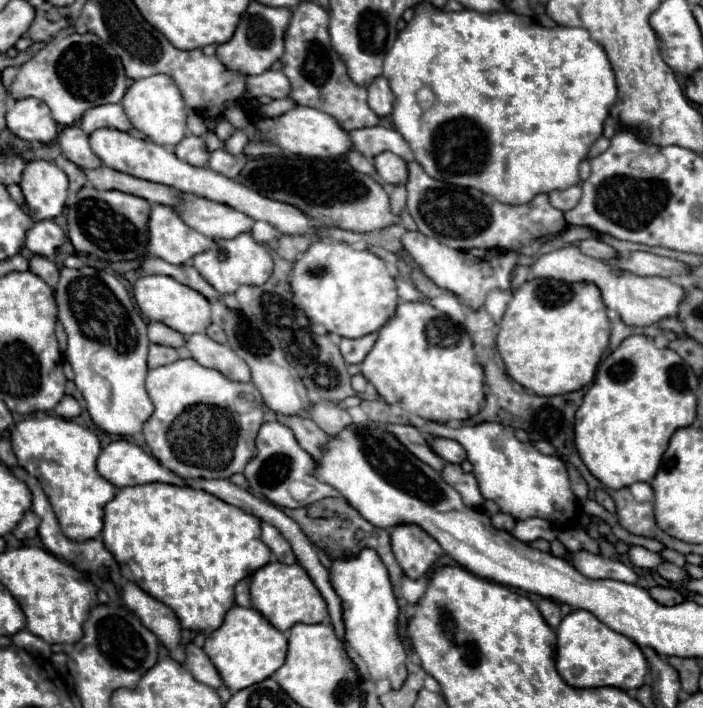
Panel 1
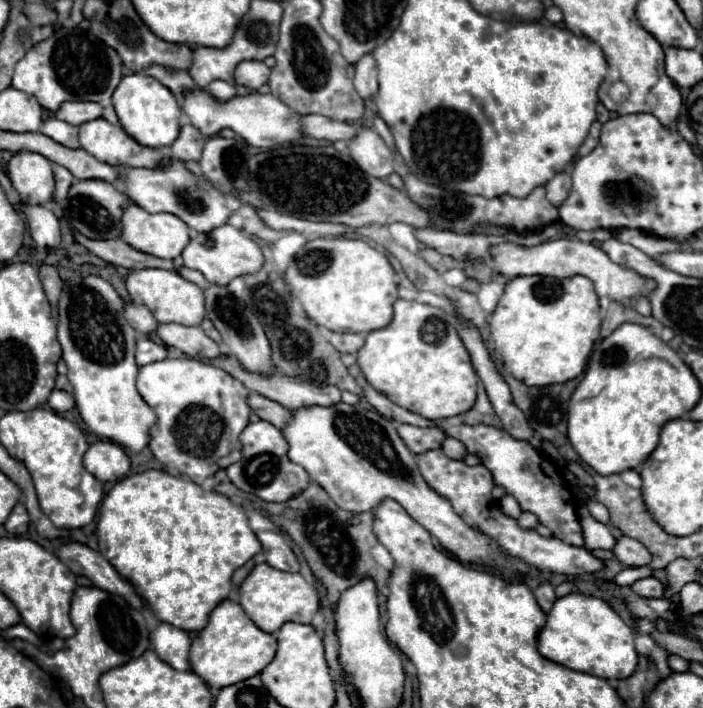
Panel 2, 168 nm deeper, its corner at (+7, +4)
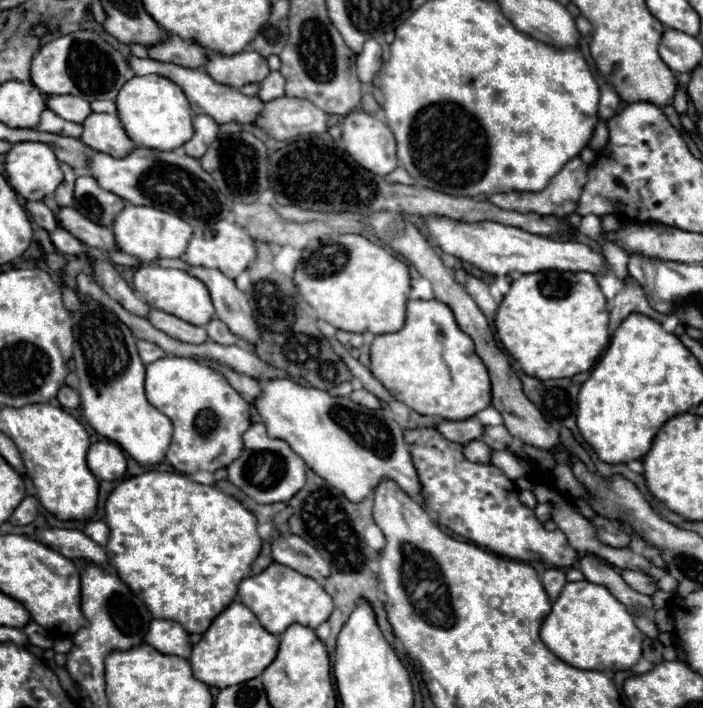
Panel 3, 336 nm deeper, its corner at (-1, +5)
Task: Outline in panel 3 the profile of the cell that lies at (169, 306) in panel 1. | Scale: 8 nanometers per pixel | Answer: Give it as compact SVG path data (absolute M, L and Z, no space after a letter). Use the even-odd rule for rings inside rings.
M142 265L134 273L134 289L150 307L168 311L170 315L176 315L188 323L206 325L214 315L208 289L204 287L204 283L200 283L200 279L196 279L194 275L188 275L188 271L164 269L160 265Z

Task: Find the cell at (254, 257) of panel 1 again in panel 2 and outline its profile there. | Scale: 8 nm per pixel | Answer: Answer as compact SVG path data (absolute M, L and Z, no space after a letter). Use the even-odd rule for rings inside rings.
M224 224L208 234L192 234L190 244L182 252L182 262L184 266L202 272L210 284L226 286L236 276L258 272L264 264L264 256L258 244L250 236L246 236L242 230L230 224Z

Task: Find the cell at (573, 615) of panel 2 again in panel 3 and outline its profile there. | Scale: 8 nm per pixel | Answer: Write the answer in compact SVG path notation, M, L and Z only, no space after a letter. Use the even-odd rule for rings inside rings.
M590 581L566 583L540 629L544 645L562 661L578 669L630 671L642 657L642 631L634 625L626 607L612 593Z

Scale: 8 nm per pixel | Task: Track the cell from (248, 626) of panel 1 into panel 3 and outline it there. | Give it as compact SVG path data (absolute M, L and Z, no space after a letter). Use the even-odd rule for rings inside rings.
M234 601L230 603L210 625L204 637L192 647L190 665L194 677L204 681L210 687L230 687L236 683L250 681L274 661L280 647L280 637L268 633L256 619L256 615L244 607L244 603Z

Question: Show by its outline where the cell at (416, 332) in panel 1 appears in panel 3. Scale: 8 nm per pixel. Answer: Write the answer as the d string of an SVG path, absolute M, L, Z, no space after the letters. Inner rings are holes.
M436 299L432 301L408 301L406 323L400 331L388 335L376 335L370 345L370 371L380 379L380 383L410 409L428 415L428 417L446 417L452 421L468 419L478 411L486 409L492 401L490 397L490 379L484 363L474 353L472 339L460 331L454 321L454 315L446 303Z

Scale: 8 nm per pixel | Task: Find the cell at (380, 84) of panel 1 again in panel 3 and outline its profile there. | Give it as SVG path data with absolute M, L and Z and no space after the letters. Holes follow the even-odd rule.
M370 39L370 41L364 45L364 49L362 49L362 53L358 55L358 59L356 59L358 79L360 79L362 83L372 83L374 77L376 77L376 73L378 73L380 67L382 67L380 63L382 63L382 49L380 49L378 41Z

